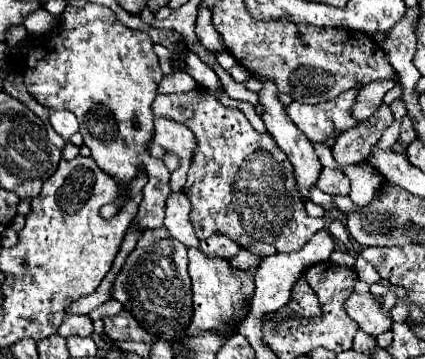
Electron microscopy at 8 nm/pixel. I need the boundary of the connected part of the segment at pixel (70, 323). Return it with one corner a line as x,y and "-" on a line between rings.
66,316
58,328
58,334
68,338
72,334
78,336
90,336
92,334
92,320
88,316

